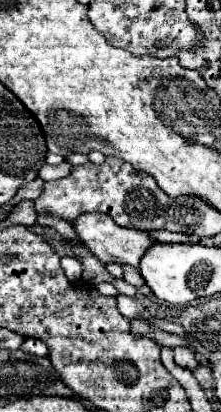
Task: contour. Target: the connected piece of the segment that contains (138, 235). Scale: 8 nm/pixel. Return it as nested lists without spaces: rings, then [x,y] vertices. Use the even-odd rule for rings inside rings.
[[[83,214],[83,218],[79,218],[79,222],[75,222],[75,230],[77,230],[79,238],[87,244],[87,248],[105,264],[117,262],[117,264],[129,264],[129,266],[137,268],[139,260],[143,258],[143,254],[153,244],[157,244],[151,238],[151,232],[133,230],[133,228],[121,228],[107,214]]]

